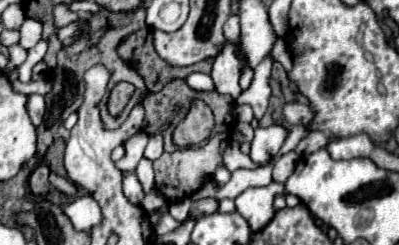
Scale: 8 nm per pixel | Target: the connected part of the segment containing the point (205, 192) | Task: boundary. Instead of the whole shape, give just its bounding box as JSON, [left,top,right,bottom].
[192,159,276,199]

